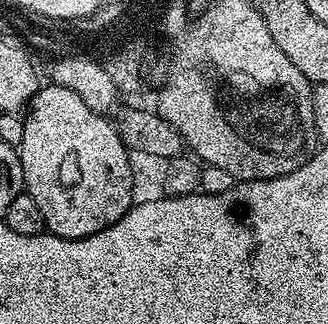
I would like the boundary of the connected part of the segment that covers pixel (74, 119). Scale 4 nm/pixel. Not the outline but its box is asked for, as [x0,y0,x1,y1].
[17,83,136,241]

